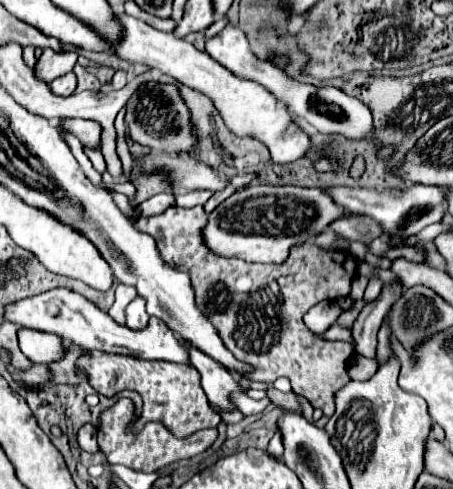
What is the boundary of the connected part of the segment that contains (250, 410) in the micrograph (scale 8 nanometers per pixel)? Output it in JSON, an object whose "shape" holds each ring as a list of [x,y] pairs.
{"shape":[[[235,395],[233,401],[235,401],[237,409],[239,409],[243,415],[261,413],[261,411],[269,405],[269,399],[267,399],[267,397],[265,397],[265,399],[259,399],[259,401],[253,401],[253,399],[249,399],[247,395]]]}

